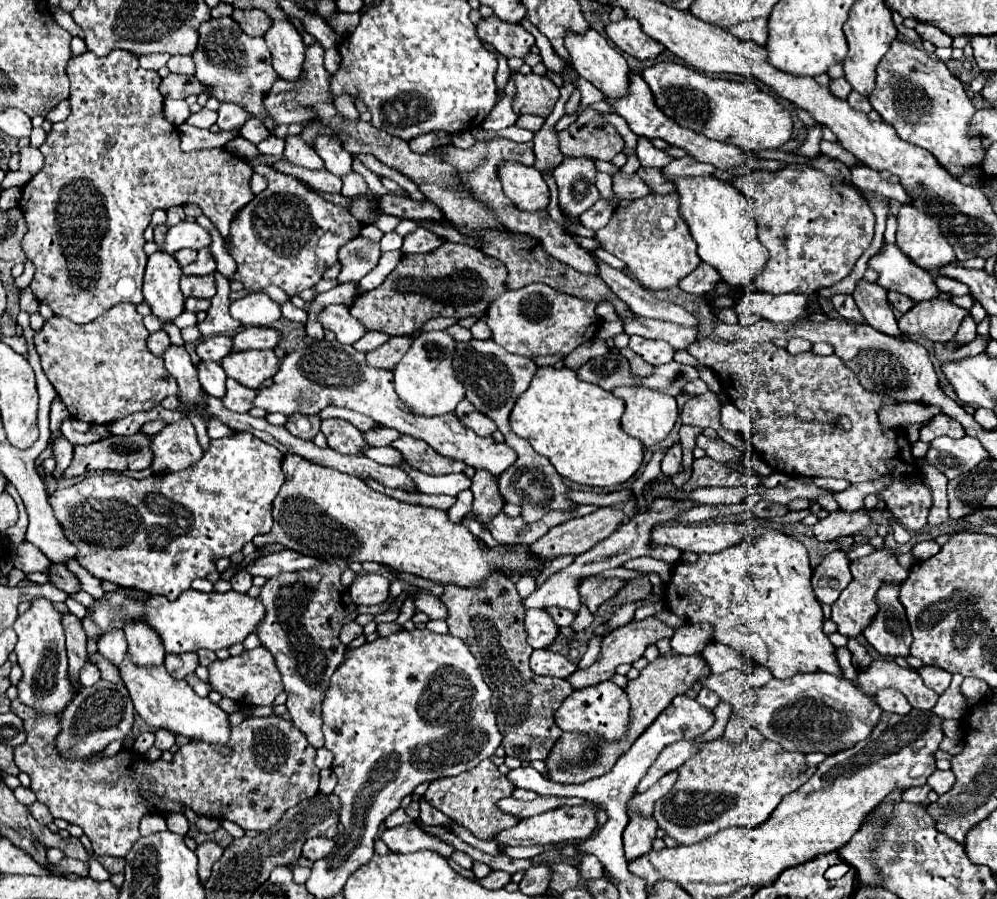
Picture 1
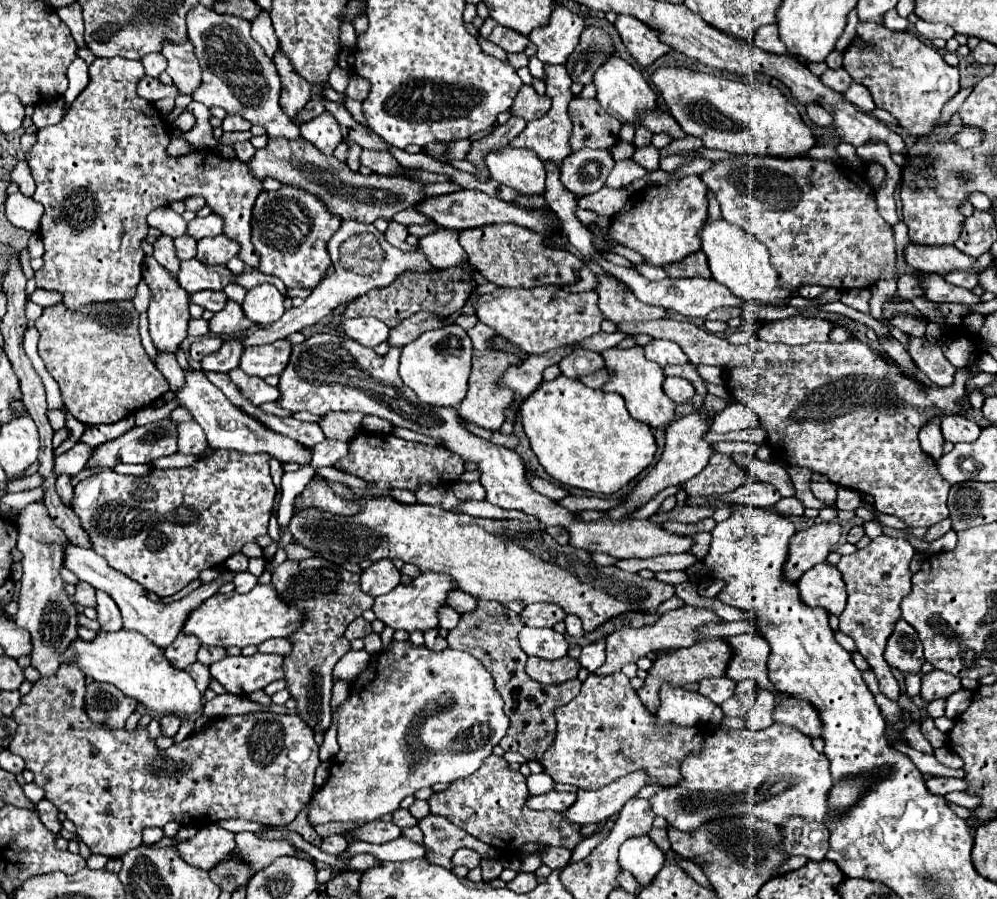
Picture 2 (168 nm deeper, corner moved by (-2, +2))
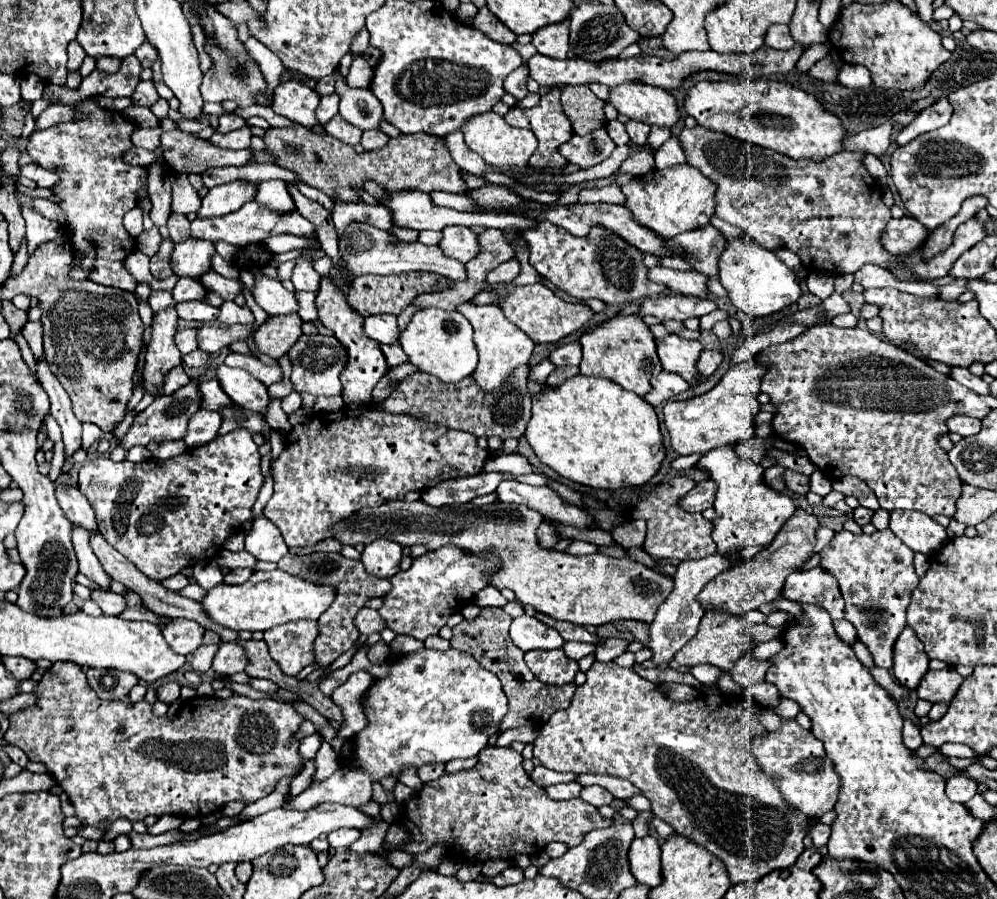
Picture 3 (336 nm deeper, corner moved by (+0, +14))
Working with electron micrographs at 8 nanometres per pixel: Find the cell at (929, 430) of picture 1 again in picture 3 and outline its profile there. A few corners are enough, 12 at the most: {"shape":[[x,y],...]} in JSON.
{"shape":[[967,415],[947,421],[951,433],[961,437],[977,435],[981,421]]}

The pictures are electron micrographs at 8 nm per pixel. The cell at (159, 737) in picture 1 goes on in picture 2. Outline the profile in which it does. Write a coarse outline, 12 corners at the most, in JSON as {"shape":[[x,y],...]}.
{"shape":[[161,717],[165,737],[175,737],[181,725],[179,717]]}

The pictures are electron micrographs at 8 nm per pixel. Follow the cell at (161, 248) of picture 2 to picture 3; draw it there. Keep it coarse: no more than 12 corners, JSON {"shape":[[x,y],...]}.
{"shape":[[165,239],[151,257],[151,275],[155,279],[171,277],[173,241]]}

